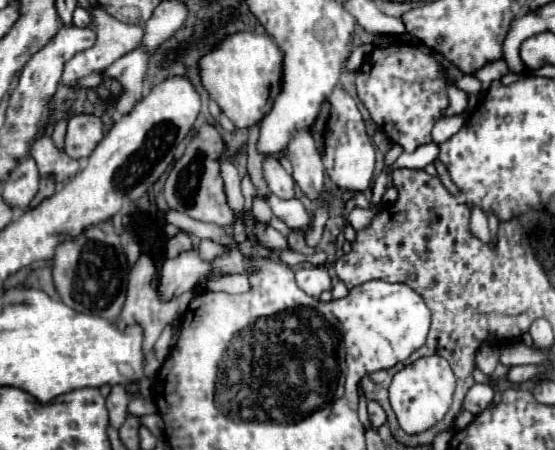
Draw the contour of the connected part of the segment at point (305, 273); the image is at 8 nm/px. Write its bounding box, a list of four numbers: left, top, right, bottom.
[296,266,332,298]

